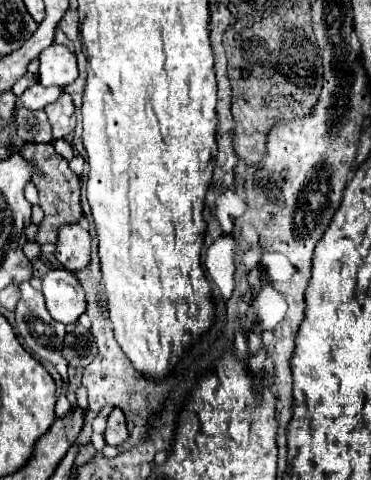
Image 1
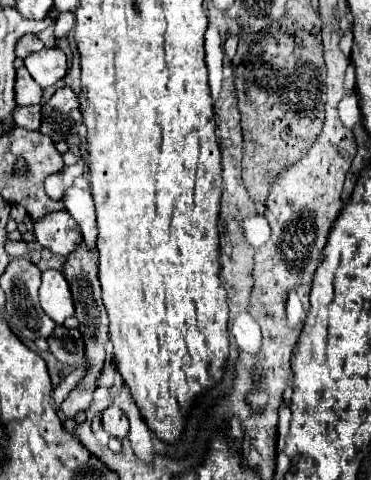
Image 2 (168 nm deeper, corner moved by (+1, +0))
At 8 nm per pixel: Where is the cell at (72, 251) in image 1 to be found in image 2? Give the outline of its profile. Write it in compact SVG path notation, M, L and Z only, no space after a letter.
M50 212L34 224L34 234L42 248L64 258L82 244L82 230L68 212Z

